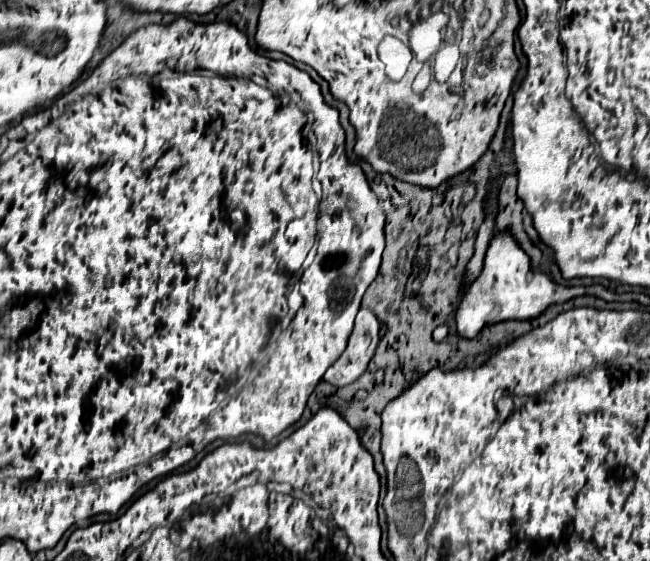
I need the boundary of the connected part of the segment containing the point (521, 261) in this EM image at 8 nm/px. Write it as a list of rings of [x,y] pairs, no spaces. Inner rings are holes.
[[[504,228],[504,230],[494,234],[494,238],[488,246],[482,274],[462,294],[460,306],[456,310],[458,334],[466,336],[466,338],[474,338],[486,324],[496,324],[496,322],[512,320],[512,318],[516,318],[516,320],[536,318],[550,304],[560,304],[560,302],[566,302],[570,298],[582,296],[582,294],[596,296],[596,298],[602,298],[606,302],[614,300],[614,294],[608,292],[604,286],[594,284],[594,286],[588,286],[588,288],[566,288],[566,286],[556,284],[550,276],[536,272],[530,266],[528,254],[520,248],[516,238],[512,236],[510,228]]]

